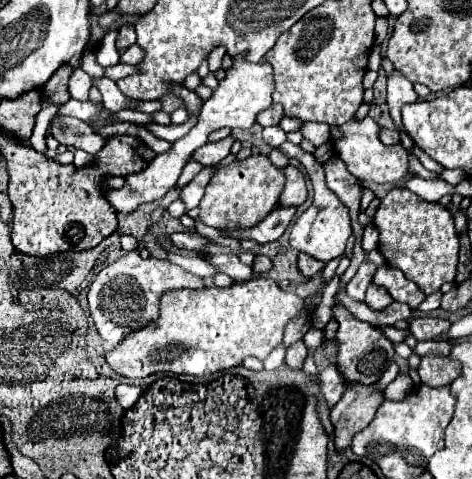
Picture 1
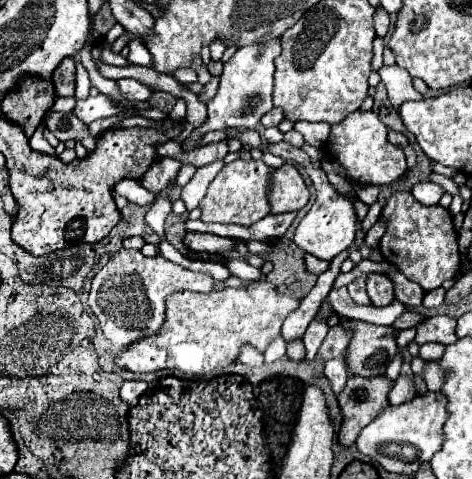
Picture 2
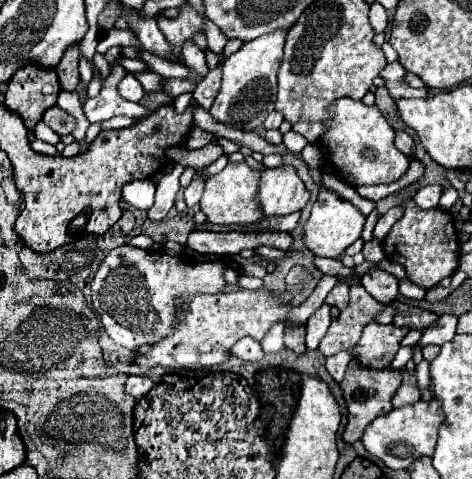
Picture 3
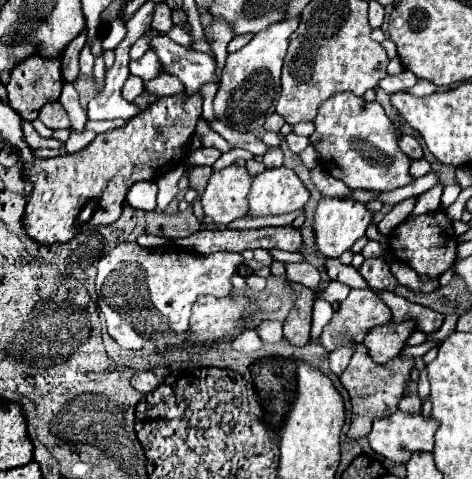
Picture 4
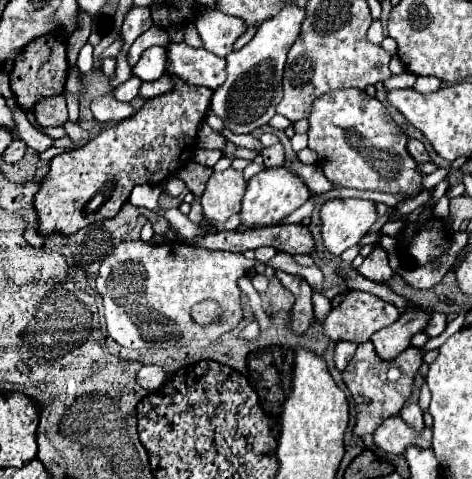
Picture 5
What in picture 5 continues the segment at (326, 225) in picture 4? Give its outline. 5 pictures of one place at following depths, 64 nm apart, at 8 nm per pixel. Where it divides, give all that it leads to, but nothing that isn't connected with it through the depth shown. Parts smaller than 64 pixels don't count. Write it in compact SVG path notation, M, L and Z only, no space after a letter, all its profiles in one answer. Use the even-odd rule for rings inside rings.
M364 198L328 200L320 208L324 246L332 254L342 254L346 248L360 242L370 232L378 218L376 202Z

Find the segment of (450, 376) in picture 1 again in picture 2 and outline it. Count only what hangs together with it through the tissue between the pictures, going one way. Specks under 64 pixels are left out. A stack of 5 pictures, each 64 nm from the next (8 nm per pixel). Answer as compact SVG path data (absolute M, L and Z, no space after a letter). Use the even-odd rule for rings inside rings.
M428 362L428 364L426 364L426 370L424 370L424 382L426 382L428 390L432 390L432 392L436 392L436 390L442 386L444 374L442 374L442 370L438 368L436 362Z

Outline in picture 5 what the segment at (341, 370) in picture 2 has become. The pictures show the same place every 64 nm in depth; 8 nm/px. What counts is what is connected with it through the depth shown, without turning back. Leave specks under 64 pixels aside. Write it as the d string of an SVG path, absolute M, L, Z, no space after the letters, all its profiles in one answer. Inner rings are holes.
M342 340L340 344L336 344L334 360L336 360L336 368L338 370L344 370L348 366L348 362L352 360L356 348L358 348L358 344L352 344L352 342L346 342L346 340Z

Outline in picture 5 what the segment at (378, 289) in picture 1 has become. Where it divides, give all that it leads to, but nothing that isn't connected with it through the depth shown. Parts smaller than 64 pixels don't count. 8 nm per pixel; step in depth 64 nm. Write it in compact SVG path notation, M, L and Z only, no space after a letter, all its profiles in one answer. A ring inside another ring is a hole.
M376 244L374 250L372 250L372 254L358 266L358 272L360 272L364 278L368 278L368 280L386 284L386 282L390 280L390 276L392 276L392 268L390 268L390 264L388 264L388 254L386 254L386 250L384 250L380 244Z

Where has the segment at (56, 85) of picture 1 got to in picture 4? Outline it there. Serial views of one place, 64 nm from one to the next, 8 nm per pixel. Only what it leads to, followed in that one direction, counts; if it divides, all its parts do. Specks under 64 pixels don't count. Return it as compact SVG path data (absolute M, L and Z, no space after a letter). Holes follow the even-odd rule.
M84 28L62 52L62 78L66 82L74 82L74 78L78 76L78 54L86 44L86 34L88 30Z

